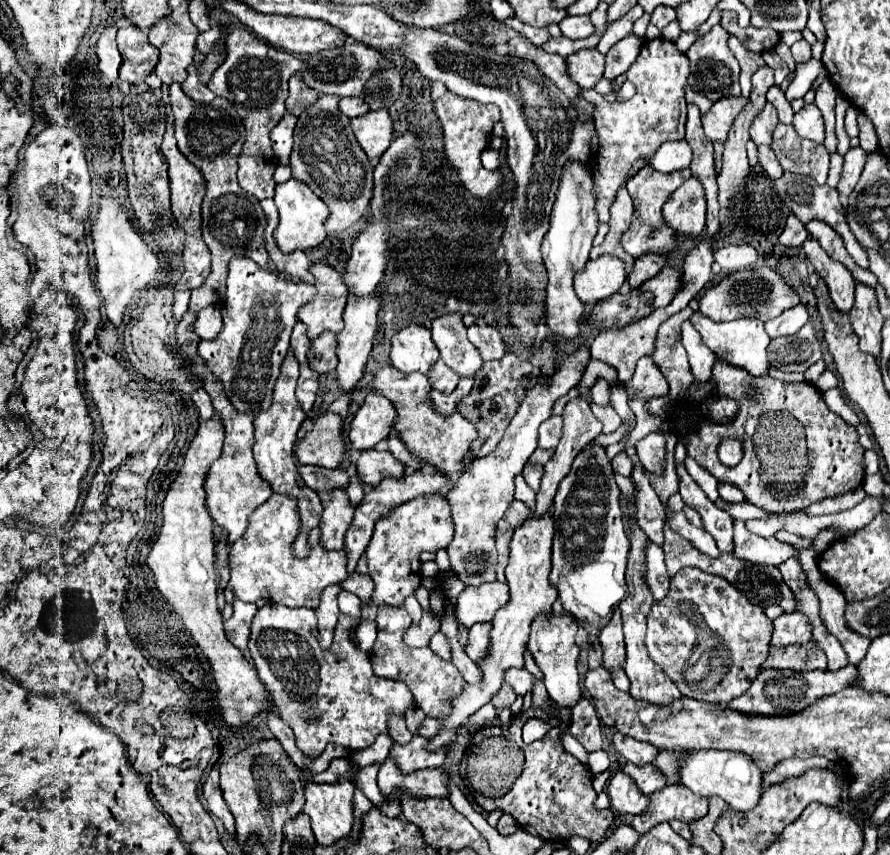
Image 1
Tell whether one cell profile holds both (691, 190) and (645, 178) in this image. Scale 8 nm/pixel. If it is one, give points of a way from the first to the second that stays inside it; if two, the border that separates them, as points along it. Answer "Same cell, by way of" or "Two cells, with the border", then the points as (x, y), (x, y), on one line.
Two cells, with the border (681, 238), (676, 231), (667, 226), (662, 215), (662, 207), (670, 198), (670, 195), (692, 176)

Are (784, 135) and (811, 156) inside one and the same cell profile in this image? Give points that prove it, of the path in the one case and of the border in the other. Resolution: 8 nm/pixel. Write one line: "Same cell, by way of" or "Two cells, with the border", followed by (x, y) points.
Same cell, by way of (791, 154)

